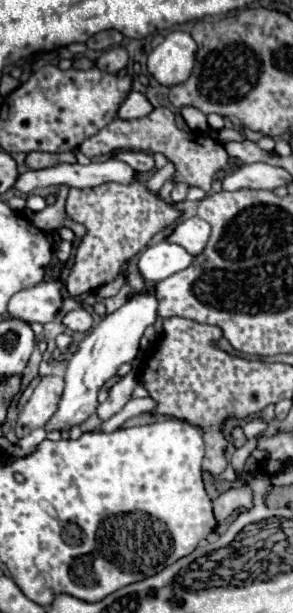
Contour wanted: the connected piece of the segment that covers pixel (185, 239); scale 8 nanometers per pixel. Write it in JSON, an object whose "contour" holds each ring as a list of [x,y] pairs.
{"contour":[[[192,217],[192,219],[184,219],[174,229],[174,233],[168,237],[168,241],[170,243],[180,243],[188,251],[192,251],[192,255],[200,255],[206,247],[208,237],[210,237],[208,223],[202,221],[200,217]]]}

